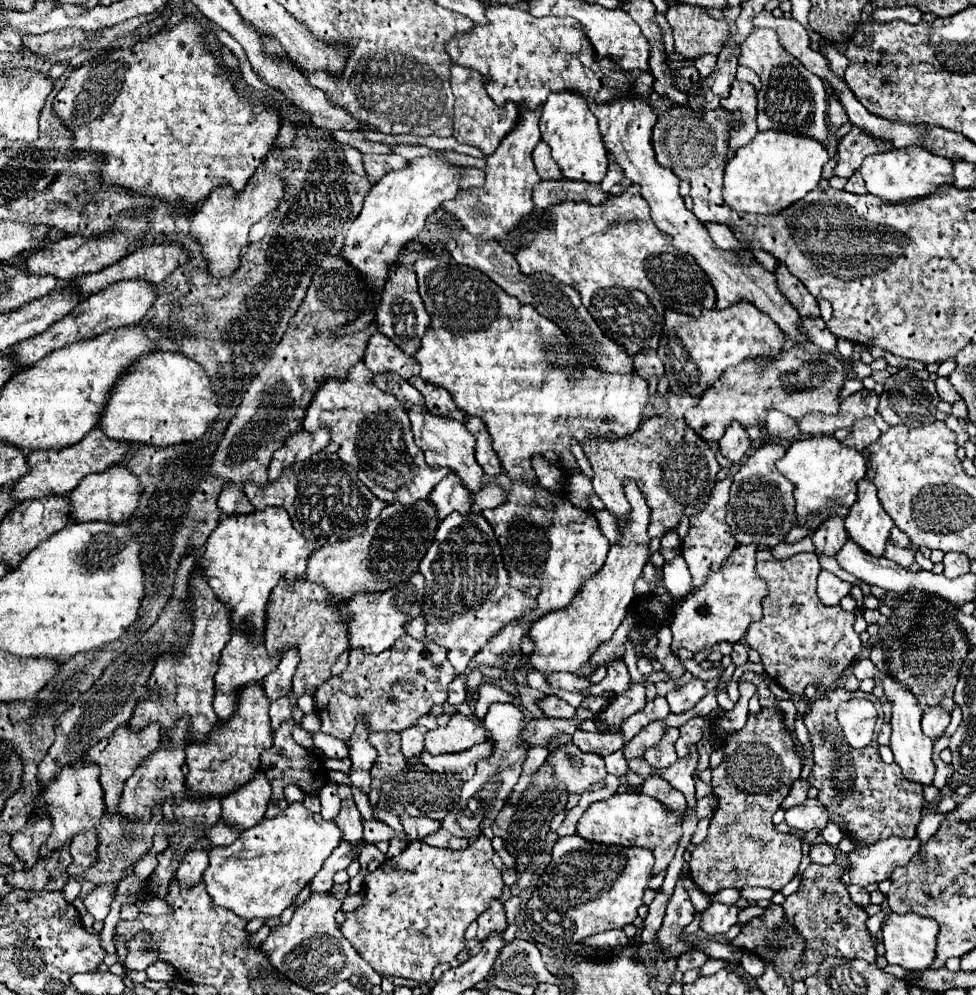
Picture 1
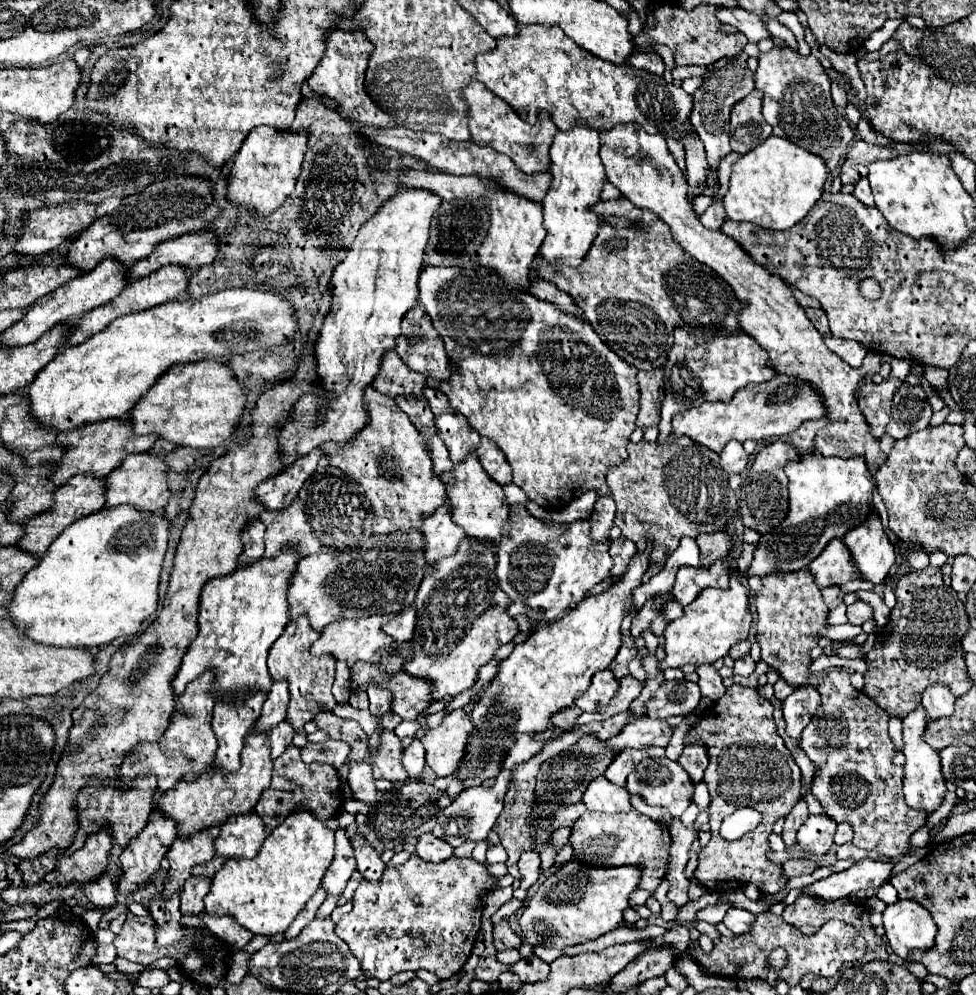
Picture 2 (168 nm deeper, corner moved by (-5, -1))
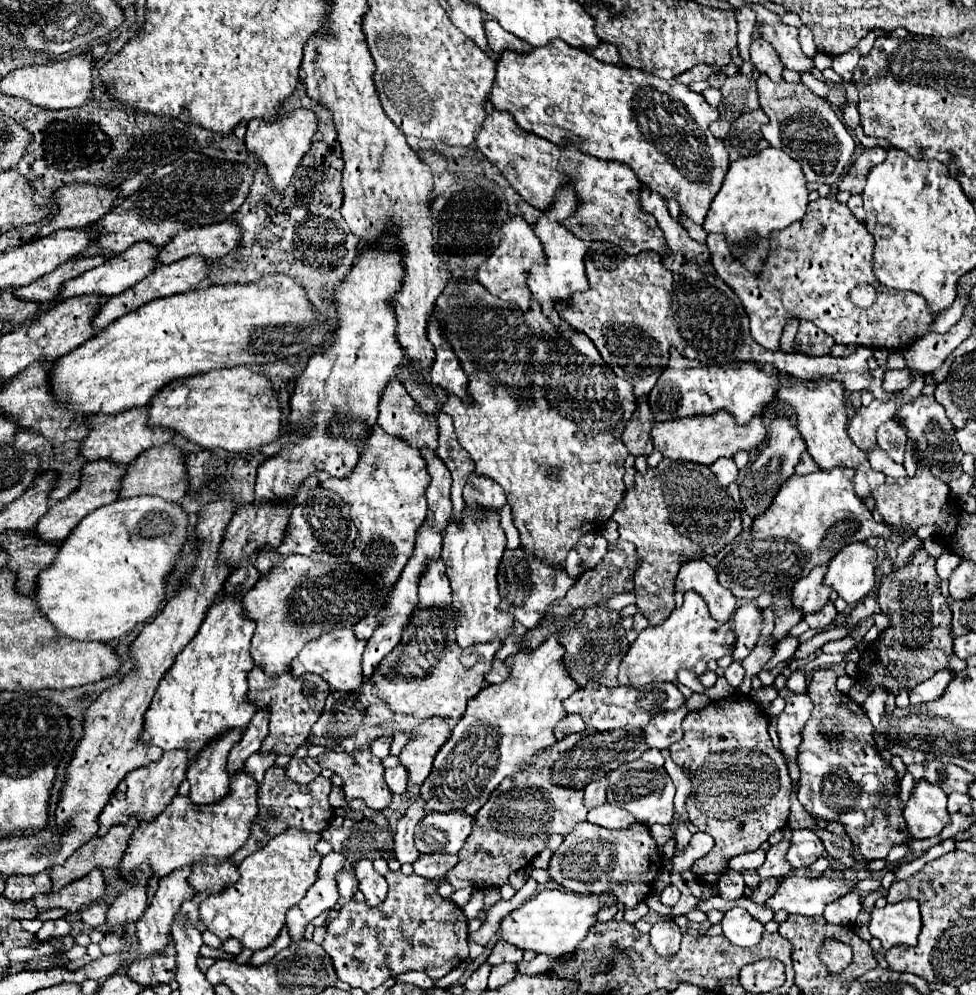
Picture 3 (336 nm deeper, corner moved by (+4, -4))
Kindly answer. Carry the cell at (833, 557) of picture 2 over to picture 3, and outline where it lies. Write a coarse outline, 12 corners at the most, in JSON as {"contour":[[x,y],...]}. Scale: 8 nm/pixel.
{"contour":[[828,565],[796,581],[792,601],[804,613],[820,611],[830,589]]}

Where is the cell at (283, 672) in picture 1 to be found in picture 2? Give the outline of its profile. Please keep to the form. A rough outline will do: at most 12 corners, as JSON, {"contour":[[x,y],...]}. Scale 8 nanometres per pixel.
{"contour":[[275,682],[253,730],[269,734],[285,720],[289,692],[285,682]]}

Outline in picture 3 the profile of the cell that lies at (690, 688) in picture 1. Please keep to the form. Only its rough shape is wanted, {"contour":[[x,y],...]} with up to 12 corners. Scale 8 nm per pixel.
{"contour":[[674,683],[584,685],[564,701],[596,731],[644,727],[686,701]]}

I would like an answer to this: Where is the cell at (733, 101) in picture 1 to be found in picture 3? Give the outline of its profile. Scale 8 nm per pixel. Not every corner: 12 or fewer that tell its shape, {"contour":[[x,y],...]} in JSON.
{"contour":[[762,109],[748,111],[724,137],[732,161],[768,147],[760,127]]}

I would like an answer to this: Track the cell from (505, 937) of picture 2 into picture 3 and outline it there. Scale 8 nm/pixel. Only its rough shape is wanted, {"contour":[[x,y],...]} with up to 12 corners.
{"contour":[[496,941],[488,963],[520,963],[524,951]]}

